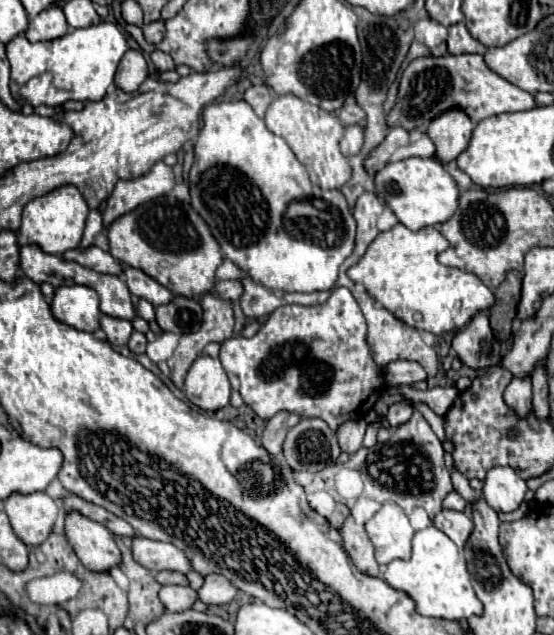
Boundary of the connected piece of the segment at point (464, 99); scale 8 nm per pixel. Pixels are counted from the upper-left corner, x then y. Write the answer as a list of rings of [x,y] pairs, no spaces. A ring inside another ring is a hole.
[[[448,54],[442,58],[428,56],[410,62],[410,66],[404,70],[398,90],[398,104],[388,114],[388,124],[400,124],[408,132],[414,128],[426,132],[430,120],[442,114],[442,110],[450,110],[450,106],[462,106],[462,110],[466,110],[474,122],[480,122],[502,112],[532,110],[538,106],[538,102],[530,92],[520,90],[518,86],[492,72],[480,54]]]

